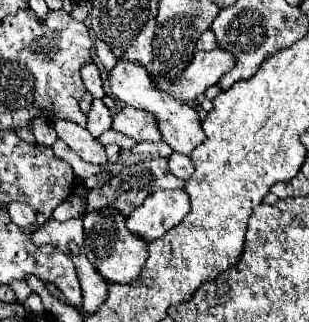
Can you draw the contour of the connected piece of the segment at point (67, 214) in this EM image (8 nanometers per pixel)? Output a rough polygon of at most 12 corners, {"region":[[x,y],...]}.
{"region":[[73,194],[52,217],[66,221],[85,213],[86,199]]}

